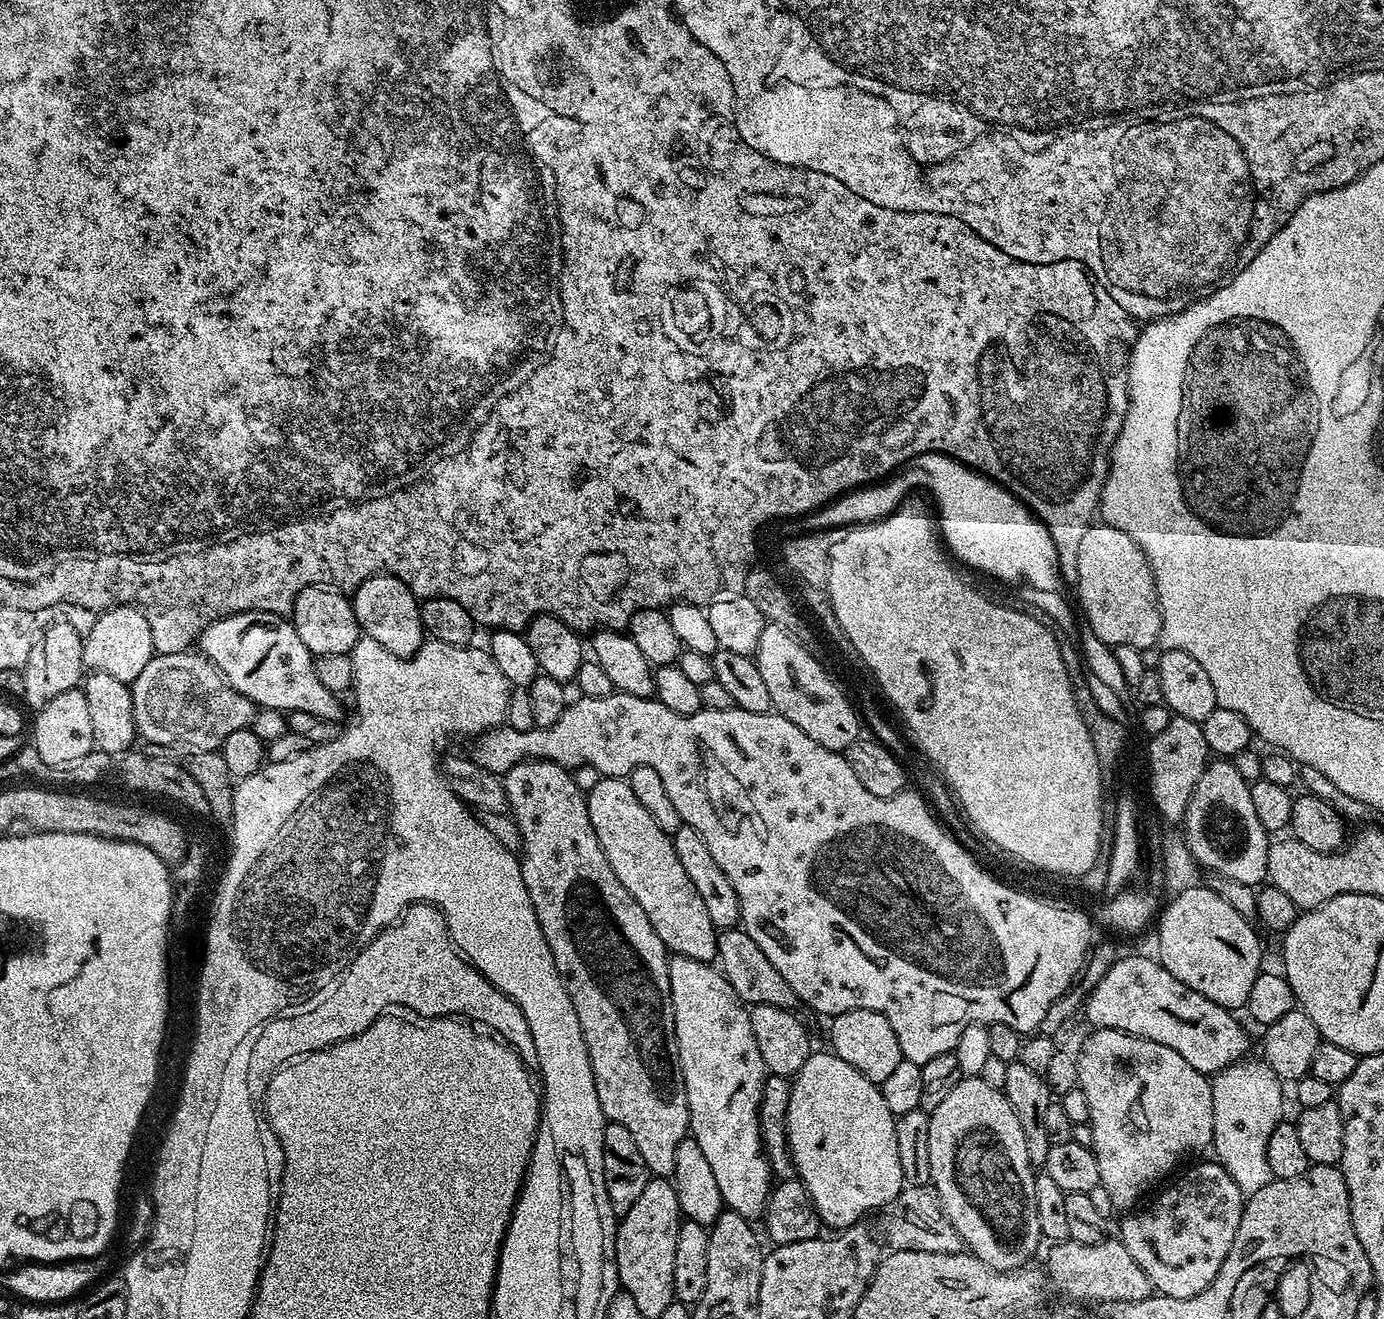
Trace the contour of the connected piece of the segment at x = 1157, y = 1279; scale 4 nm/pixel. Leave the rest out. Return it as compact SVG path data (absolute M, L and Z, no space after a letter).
M1211 1163L1194 1165L1149 1208L1129 1211L1120 1224L1120 1243L1130 1250L1159 1295L1194 1298L1194 1294L1202 1294L1214 1282L1226 1254L1230 1254L1230 1246L1234 1246L1246 1194L1221 1164Z

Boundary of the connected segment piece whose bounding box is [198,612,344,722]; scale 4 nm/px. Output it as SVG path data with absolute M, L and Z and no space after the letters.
M239 612L223 616L204 627L198 637L198 648L214 662L230 687L253 705L285 714L304 710L316 715L321 722L340 720L344 716L341 697L318 682L316 661L306 642L298 638L291 619L272 612Z

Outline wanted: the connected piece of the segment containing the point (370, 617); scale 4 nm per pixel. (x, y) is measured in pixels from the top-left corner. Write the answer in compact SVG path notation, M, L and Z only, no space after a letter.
M381 574L363 580L351 597L352 609L363 635L368 636L378 646L390 650L390 654L415 656L426 639L420 617L418 597L396 576Z

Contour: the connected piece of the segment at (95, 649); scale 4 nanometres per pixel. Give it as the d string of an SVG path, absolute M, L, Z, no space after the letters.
M120 604L103 612L93 624L88 625L83 637L85 669L111 674L123 684L131 685L138 674L146 670L146 662L150 662L154 655L150 622L139 607L130 604Z

